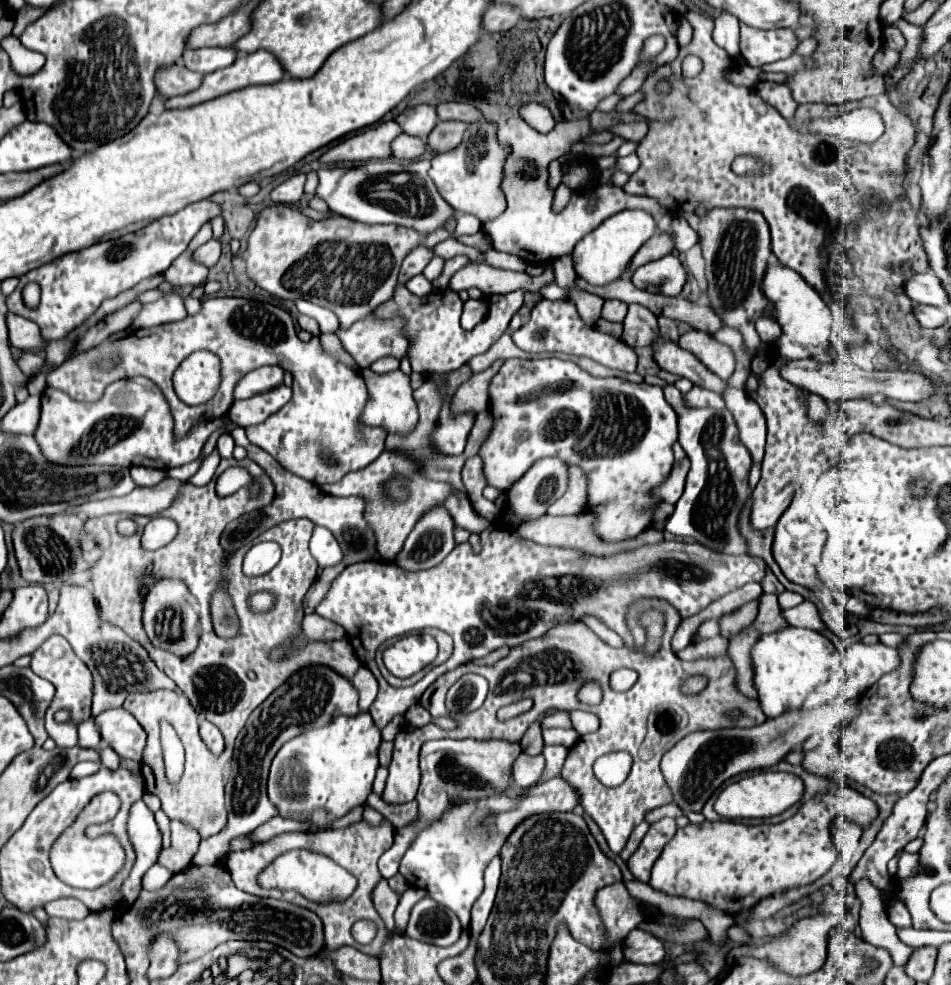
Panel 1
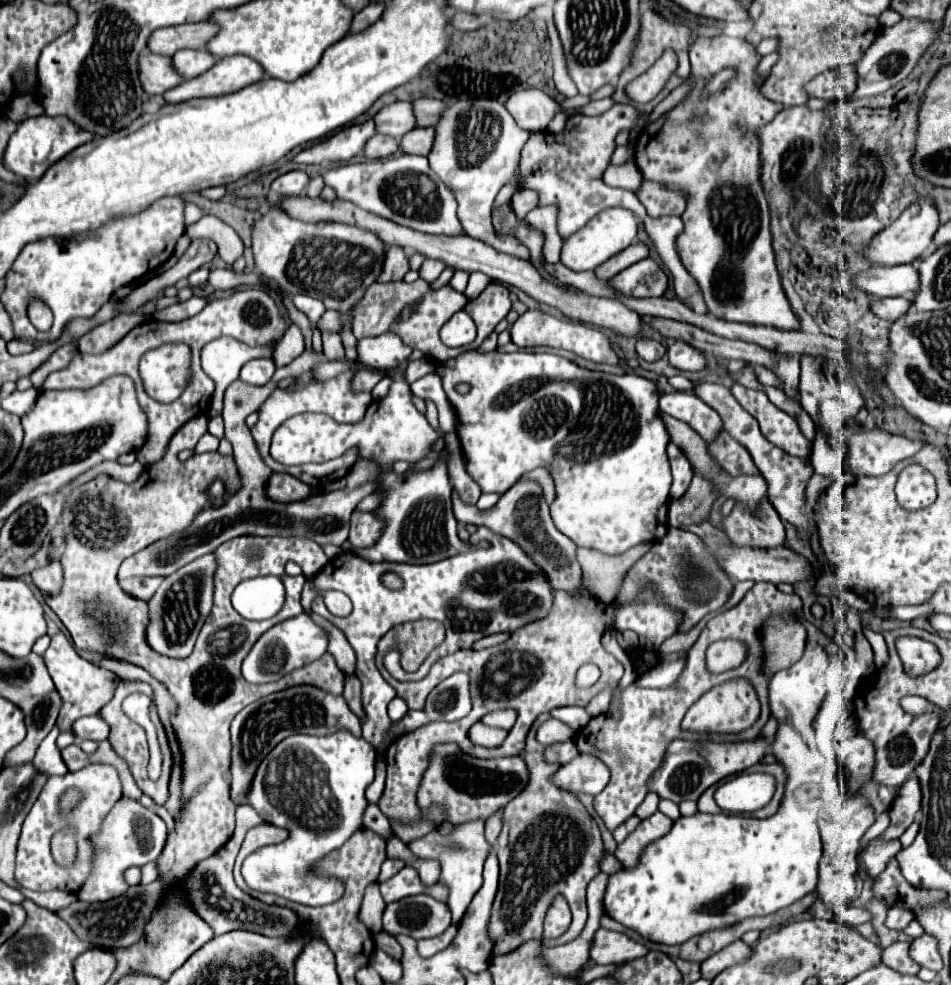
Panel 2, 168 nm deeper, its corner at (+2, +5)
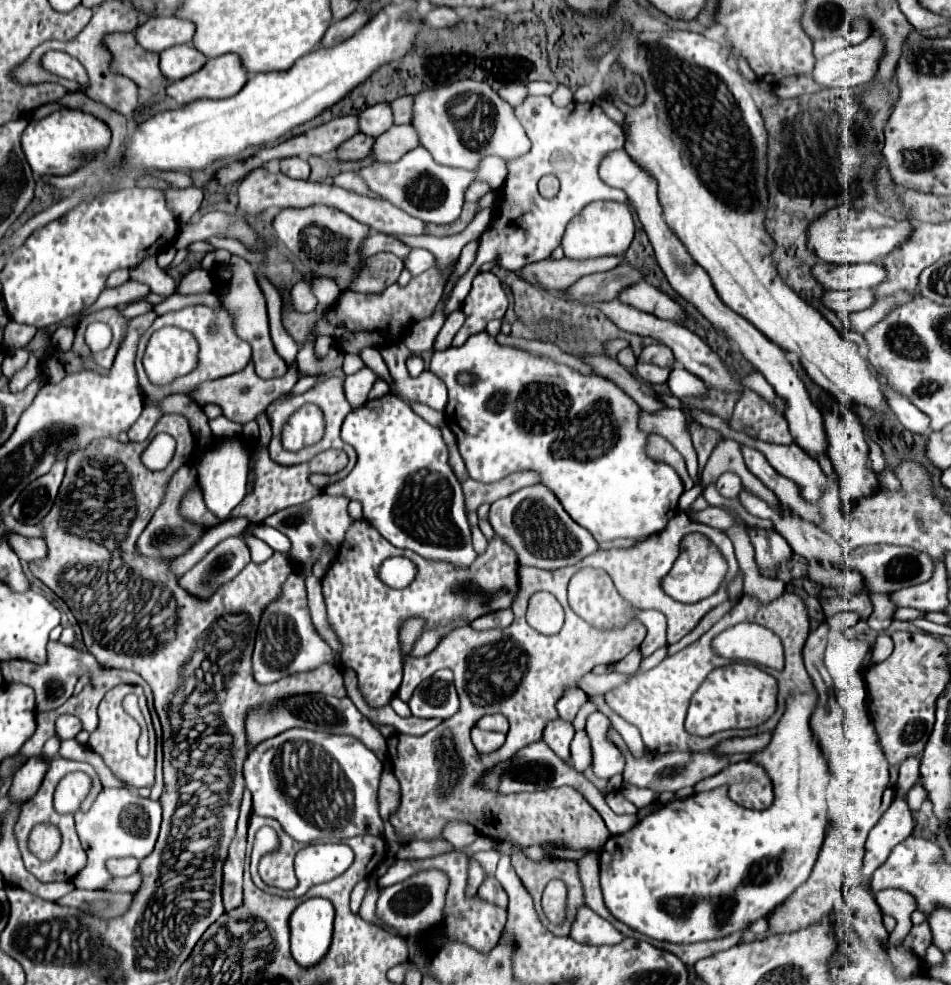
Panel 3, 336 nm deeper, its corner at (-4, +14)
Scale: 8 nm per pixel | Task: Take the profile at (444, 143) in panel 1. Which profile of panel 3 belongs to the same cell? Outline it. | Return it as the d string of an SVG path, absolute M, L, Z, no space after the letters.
M391 126L387 132L377 136L373 146L373 156L379 162L395 162L417 146L419 146L419 136L413 126Z

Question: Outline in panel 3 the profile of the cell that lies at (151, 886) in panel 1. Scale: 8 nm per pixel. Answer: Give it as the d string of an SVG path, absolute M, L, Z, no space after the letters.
M121 858L121 860L109 860L107 868L113 876L131 876L139 868L137 858Z

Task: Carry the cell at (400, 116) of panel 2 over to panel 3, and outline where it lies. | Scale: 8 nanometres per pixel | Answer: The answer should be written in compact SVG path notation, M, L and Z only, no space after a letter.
M387 102L375 104L359 114L359 132L367 136L379 136L387 132L387 128L391 128L393 124L393 110Z

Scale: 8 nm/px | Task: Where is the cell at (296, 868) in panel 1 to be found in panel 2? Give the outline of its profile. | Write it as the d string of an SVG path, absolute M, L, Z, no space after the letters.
M337 731L327 737L313 735L293 735L283 739L257 767L257 773L251 781L247 803L271 825L283 827L289 831L289 837L273 847L259 851L255 863L243 863L245 883L261 893L273 893L301 905L327 905L337 901L343 895L343 882L337 878L320 878L312 868L319 863L329 851L341 847L363 825L363 813L367 807L365 789L373 783L375 773L375 751L363 739L355 737L349 731Z

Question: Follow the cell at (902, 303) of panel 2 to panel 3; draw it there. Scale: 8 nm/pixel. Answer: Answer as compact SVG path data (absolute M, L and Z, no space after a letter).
M857 290L857 292L827 292L823 296L823 304L831 310L837 310L839 314L851 314L865 310L875 304L873 290Z

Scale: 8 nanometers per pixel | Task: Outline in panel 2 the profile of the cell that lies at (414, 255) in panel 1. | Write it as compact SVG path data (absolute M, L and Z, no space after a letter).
M387 247L383 269L381 269L381 275L377 277L377 283L401 281L407 271L409 271L409 263L407 263L403 249L401 247Z

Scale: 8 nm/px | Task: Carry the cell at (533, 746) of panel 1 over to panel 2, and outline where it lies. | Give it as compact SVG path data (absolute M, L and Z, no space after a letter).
M549 713L539 715L533 723L527 735L527 747L523 751L523 757L529 765L529 783L525 791L503 809L503 829L497 839L501 877L499 891L493 903L493 919L489 923L489 933L497 943L495 955L509 953L529 939L543 939L543 917L557 893L563 893L569 901L573 923L563 937L543 941L545 945L555 947L579 937L587 921L585 889L589 881L599 873L597 863L605 853L597 823L585 811L577 795L553 783L553 775L561 765L547 763L547 747L535 739L539 725L549 717Z

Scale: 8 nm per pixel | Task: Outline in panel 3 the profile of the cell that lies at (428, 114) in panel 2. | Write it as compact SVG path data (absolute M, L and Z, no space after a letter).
M401 96L391 102L395 124L411 124L413 122L413 96Z

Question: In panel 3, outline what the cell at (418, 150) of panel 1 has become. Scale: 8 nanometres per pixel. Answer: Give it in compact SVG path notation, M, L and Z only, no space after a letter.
M355 134L353 138L349 138L337 148L337 154L341 160L361 160L371 154L373 144L375 144L375 138L365 134Z

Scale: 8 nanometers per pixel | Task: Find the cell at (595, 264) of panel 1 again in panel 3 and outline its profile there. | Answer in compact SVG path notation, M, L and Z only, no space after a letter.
M591 202L581 210L581 214L577 214L569 222L561 246L563 246L567 258L585 260L585 258L597 258L597 256L625 254L633 236L635 236L635 222L633 222L633 214L631 214L627 204L621 204L621 202Z

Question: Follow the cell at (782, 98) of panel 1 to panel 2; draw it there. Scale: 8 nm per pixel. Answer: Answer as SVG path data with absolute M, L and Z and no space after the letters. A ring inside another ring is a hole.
M727 35L699 37L689 43L689 59L691 77L697 79L695 85L677 107L641 130L641 142L635 143L635 165L647 181L661 183L669 191L681 191L685 195L687 207L681 215L683 231L677 235L677 253L685 269L699 283L709 313L725 321L795 331L799 329L799 319L791 311L789 299L781 287L775 253L771 247L769 209L759 179L761 144L755 134L757 128L770 122L775 113L785 106L761 95L759 87L755 85L755 67L759 63L759 55L755 53L755 47L743 39L733 39ZM727 67L735 69L735 75L727 87L717 93L707 93L705 87L711 77Z

